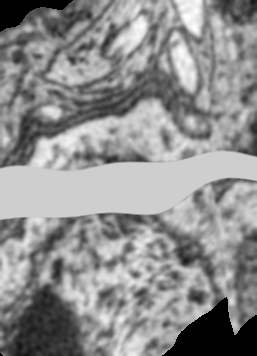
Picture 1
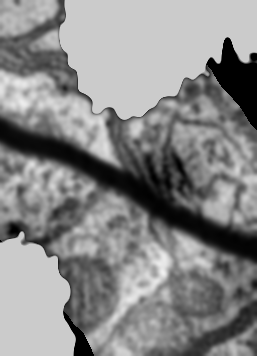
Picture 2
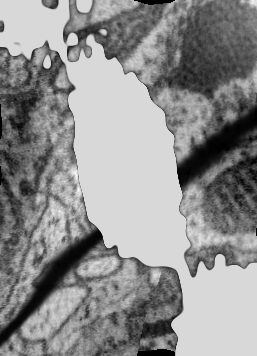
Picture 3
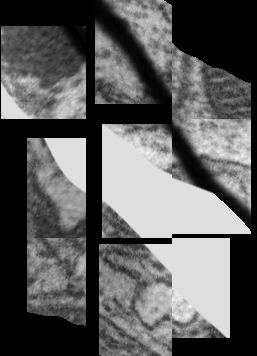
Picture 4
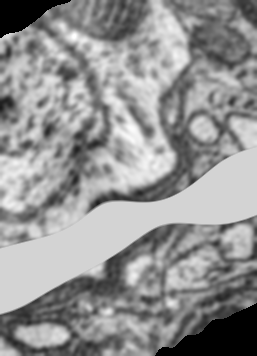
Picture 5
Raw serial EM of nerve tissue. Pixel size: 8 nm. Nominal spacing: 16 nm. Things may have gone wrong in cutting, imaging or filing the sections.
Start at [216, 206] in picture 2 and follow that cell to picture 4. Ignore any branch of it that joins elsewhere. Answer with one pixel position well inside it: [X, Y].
[156, 301]

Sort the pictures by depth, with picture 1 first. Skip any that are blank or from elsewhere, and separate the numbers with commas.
1, 2, 3, 5, 4

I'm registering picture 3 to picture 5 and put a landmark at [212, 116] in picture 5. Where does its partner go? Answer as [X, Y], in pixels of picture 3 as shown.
[100, 279]

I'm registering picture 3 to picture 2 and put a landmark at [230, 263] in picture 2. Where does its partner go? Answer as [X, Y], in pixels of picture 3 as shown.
[107, 317]

